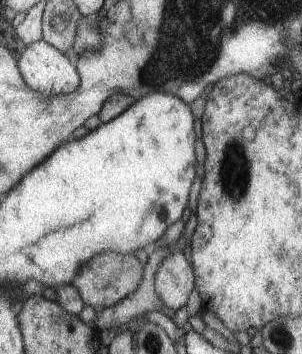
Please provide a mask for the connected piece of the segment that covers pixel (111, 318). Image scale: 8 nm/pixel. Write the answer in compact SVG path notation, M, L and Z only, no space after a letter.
M187 222L184 224L181 236L176 242L165 246L155 246L151 255L142 268L142 279L137 285L137 288L123 297L118 303L97 310L96 320L92 327L95 330L117 328L128 325L132 318L143 316L144 313L152 310L158 310L163 307L162 302L154 291L154 278L158 264L163 260L163 257L169 253L174 253L177 248L182 252L185 246L192 241L195 222Z

